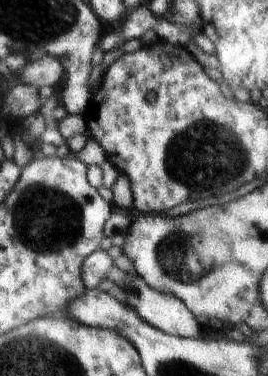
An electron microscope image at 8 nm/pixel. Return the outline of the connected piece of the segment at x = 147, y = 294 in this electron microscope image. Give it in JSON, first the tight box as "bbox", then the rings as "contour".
{"bbox":[119,271,203,339],"contour":[[[131,271],[129,274],[131,275],[129,282],[119,283],[119,288],[125,290],[127,306],[133,309],[147,324],[168,335],[192,339],[203,336],[203,330],[197,319],[181,300],[172,294],[162,293],[151,288],[135,271]]]}

